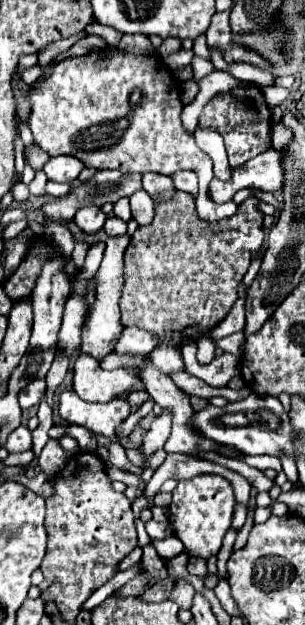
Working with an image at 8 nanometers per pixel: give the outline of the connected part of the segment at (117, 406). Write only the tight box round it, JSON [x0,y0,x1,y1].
[60,391,130,437]

